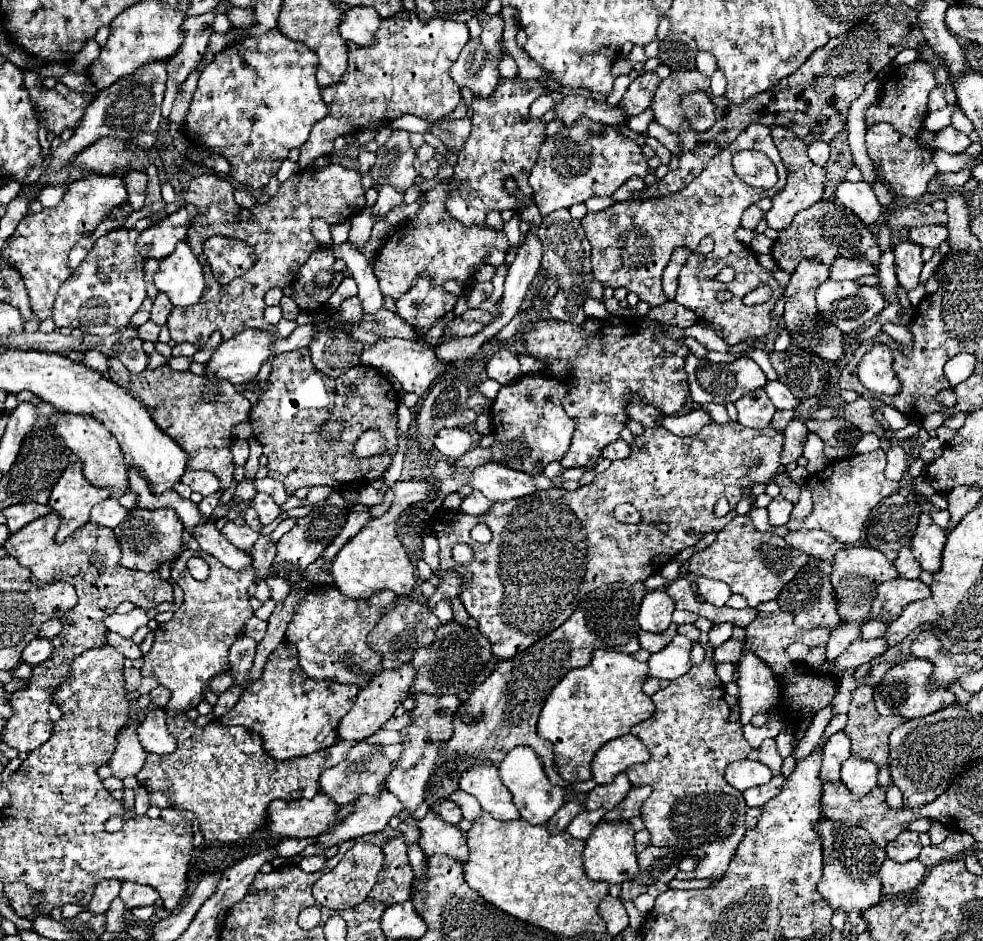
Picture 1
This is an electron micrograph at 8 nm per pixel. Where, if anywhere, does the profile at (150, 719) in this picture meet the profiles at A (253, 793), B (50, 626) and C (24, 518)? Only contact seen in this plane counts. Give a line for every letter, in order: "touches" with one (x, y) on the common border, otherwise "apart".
A: touches (173, 739)
B: apart
C: apart

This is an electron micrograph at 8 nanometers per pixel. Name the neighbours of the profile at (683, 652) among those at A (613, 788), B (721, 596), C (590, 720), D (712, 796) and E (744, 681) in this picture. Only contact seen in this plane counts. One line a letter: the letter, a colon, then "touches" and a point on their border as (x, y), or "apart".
A: apart
B: apart
C: touches (647, 670)
D: touches (682, 675)
E: apart

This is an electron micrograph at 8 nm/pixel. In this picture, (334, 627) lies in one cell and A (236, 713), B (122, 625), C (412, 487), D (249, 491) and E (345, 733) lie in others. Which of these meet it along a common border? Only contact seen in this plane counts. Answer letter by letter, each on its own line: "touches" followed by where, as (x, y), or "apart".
A: touches (311, 678)
B: apart
C: touches (368, 597)
D: apart
E: touches (371, 679)

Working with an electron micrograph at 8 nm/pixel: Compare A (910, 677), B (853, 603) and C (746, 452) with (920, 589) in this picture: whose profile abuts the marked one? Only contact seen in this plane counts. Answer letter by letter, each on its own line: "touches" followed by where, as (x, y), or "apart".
A: apart
B: touches (876, 595)
C: apart

